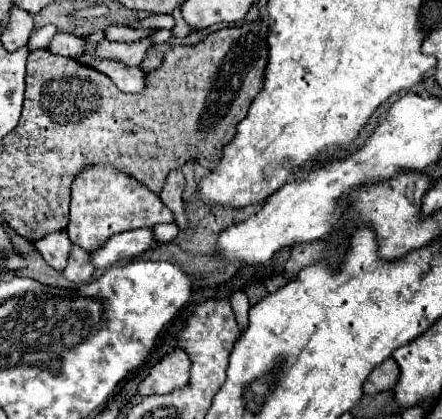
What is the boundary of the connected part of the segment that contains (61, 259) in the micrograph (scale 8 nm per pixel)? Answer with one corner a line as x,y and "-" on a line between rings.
65,230
45,236
43,240
35,242
35,246
37,246
37,250
41,252
41,256
47,260
47,264
51,268
55,268
57,272
63,272
63,268
67,266
71,248
73,248
73,244
67,238
67,232

